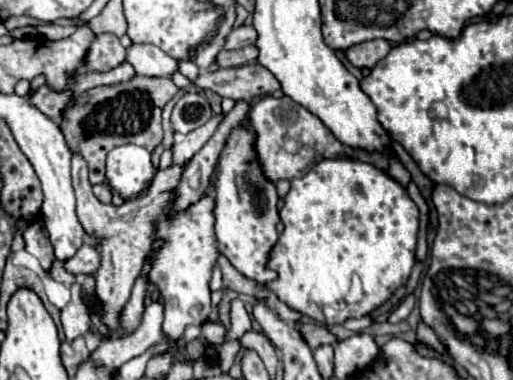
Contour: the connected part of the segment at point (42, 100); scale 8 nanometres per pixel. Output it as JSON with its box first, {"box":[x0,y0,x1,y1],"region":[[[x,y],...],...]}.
{"box":[29,84,73,118],"region":[[[47,84],[41,86],[39,90],[35,90],[29,98],[29,102],[41,110],[45,116],[49,118],[59,118],[61,116],[61,110],[65,108],[65,104],[69,102],[69,98],[73,96],[73,90],[71,88],[65,88],[65,90],[53,90],[49,88]]]}

